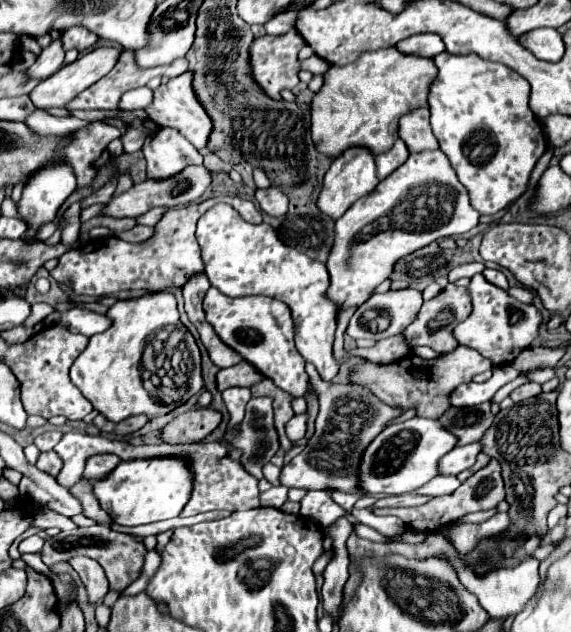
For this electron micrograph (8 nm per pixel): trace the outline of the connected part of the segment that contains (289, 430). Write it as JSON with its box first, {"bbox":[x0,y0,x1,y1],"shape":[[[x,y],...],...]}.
{"bbox":[286,415,306,441],"shape":[[[294,415],[286,423],[286,435],[290,441],[300,441],[306,433],[306,415]]]}

